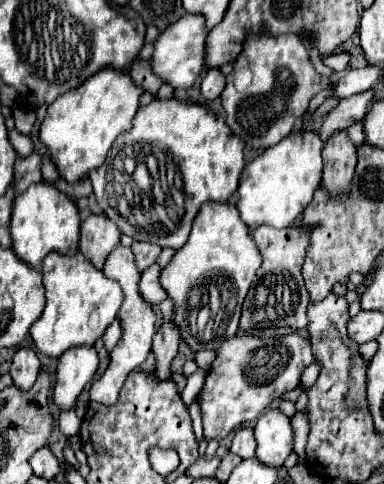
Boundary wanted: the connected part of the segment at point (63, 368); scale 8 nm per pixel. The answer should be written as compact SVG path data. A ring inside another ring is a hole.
M72 347L62 353L54 385L54 403L60 409L74 405L86 383L92 381L98 363L100 359L94 347Z

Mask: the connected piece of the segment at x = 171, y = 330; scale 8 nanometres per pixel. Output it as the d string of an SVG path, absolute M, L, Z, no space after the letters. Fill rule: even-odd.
M162 301L160 310L162 313L162 325L154 335L154 345L152 351L156 355L156 377L158 379L168 379L170 377L170 361L178 353L180 347L180 329L174 323L174 301Z

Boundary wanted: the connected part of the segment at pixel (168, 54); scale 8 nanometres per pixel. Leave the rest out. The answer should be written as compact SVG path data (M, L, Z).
M186 13L184 17L180 17L180 21L168 25L156 39L156 49L152 53L152 69L156 71L156 75L176 89L192 87L196 77L206 69L206 37L208 31L204 17L196 13Z

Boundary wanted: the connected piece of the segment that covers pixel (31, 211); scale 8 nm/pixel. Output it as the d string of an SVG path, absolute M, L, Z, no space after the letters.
M48 181L34 183L24 193L20 193L14 201L10 231L12 231L14 253L30 267L40 267L42 259L50 251L72 255L78 249L78 237L80 237L78 205L66 193L58 191L52 183Z

